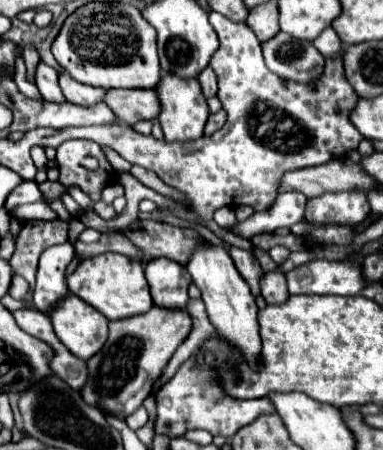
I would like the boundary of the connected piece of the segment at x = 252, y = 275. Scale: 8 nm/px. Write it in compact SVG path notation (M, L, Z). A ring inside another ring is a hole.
M229 247L229 255L235 261L237 271L241 273L241 277L249 283L251 293L257 297L259 291L259 279L263 275L263 269L259 267L259 261L255 259L255 255L247 249L239 249L239 247Z

